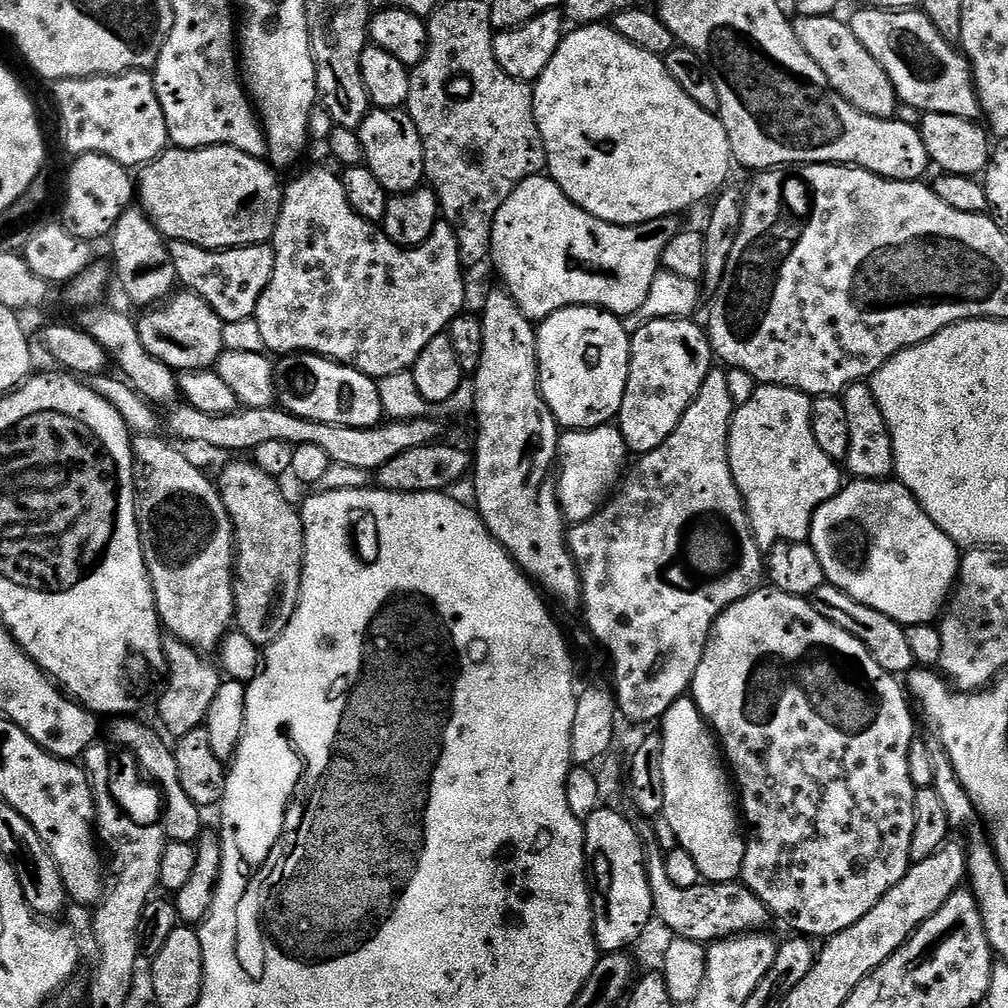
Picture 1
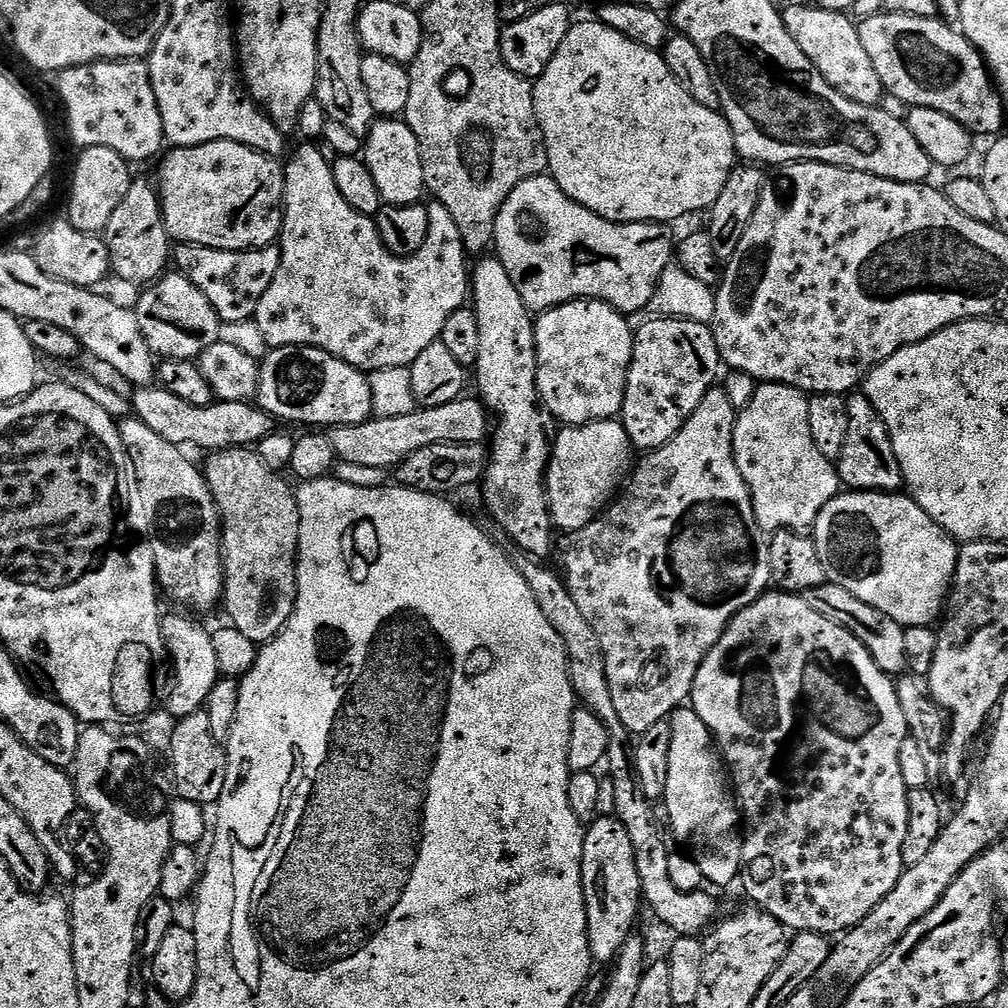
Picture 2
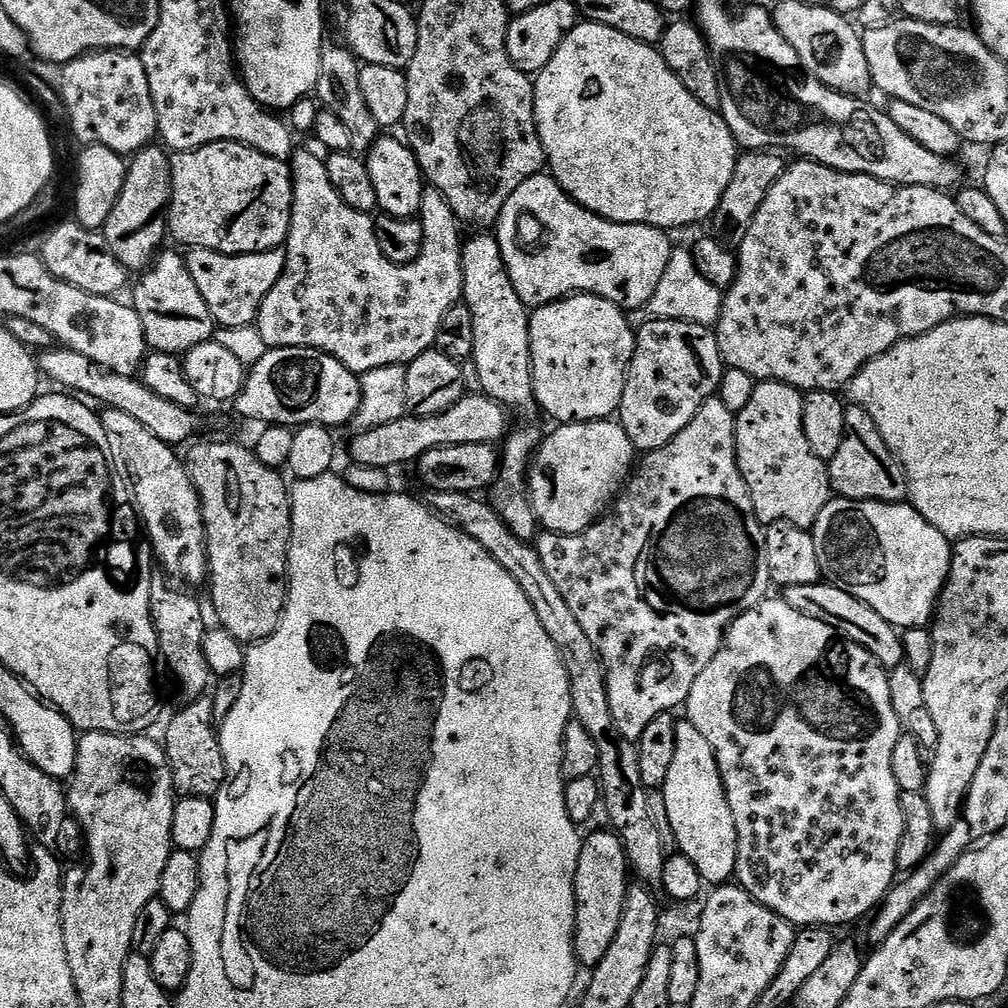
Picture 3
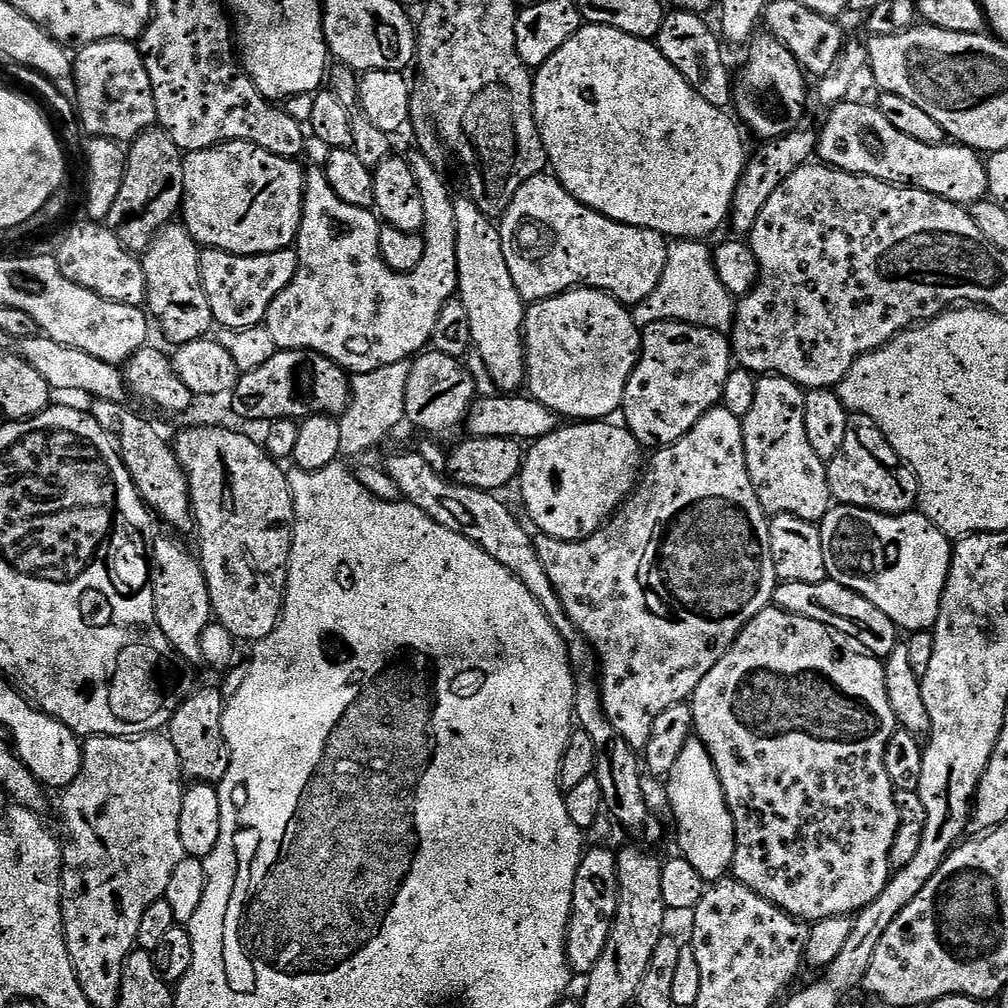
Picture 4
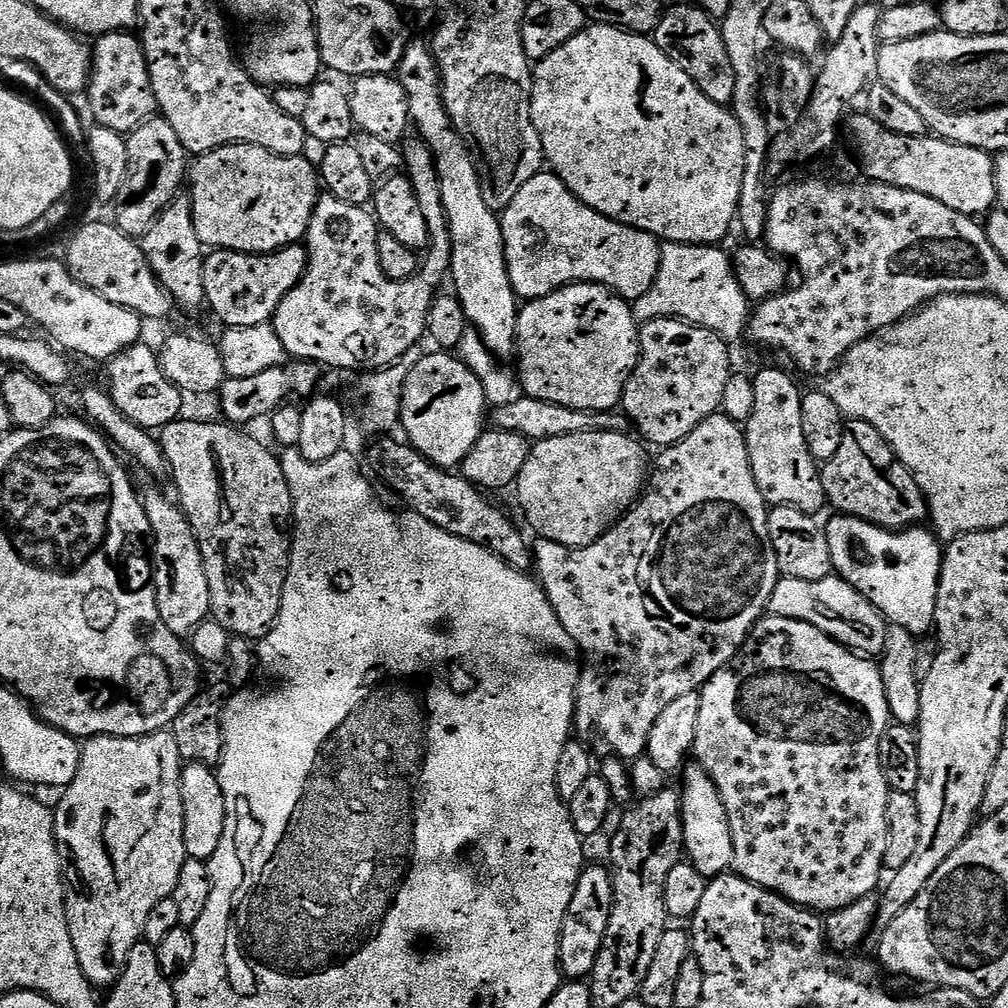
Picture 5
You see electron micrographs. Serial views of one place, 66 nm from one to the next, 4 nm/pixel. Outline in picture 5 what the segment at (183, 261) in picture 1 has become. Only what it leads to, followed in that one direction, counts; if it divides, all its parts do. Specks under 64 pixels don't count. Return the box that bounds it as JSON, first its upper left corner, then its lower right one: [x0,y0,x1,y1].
[204,246,308,328]

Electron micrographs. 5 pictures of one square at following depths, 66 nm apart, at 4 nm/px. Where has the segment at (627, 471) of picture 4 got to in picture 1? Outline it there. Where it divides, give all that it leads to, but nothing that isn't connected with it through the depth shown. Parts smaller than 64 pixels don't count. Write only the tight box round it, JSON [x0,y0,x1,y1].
[556,427,630,525]

